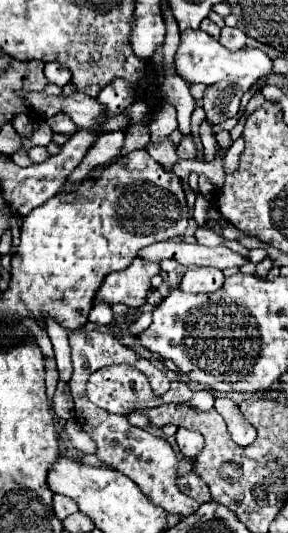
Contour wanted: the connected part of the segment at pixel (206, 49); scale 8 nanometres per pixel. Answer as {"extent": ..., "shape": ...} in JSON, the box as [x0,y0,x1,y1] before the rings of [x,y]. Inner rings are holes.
{"extent":[176,30,272,92],"shape":[[[184,30],[180,32],[180,46],[176,52],[176,72],[188,82],[188,84],[216,84],[220,80],[228,80],[238,84],[244,92],[258,80],[272,72],[272,60],[258,48],[242,48],[238,52],[226,50],[218,40],[214,40],[210,34],[202,30]]]}

